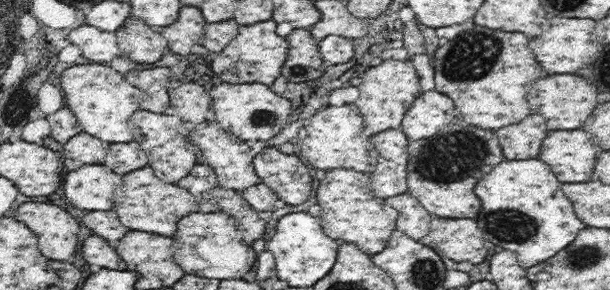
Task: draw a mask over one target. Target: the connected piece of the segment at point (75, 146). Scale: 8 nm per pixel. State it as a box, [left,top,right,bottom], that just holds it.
[62,132,108,165]

